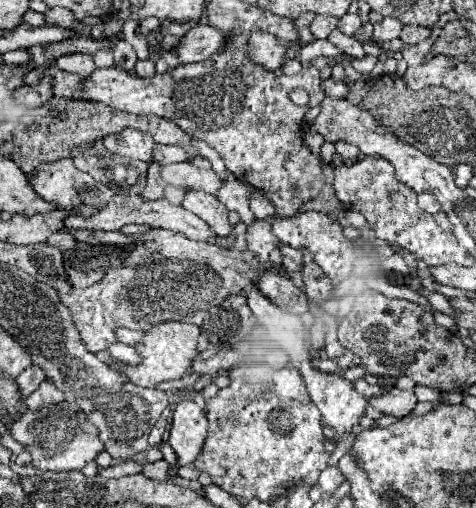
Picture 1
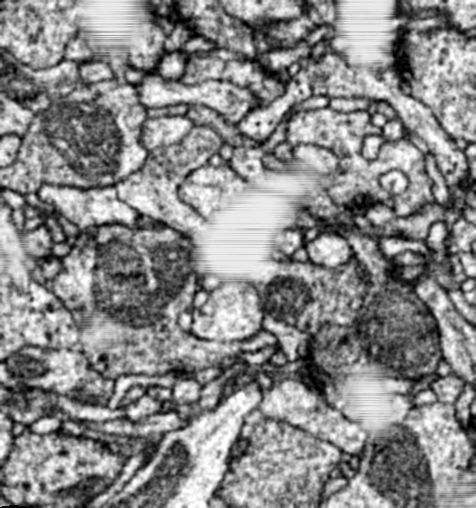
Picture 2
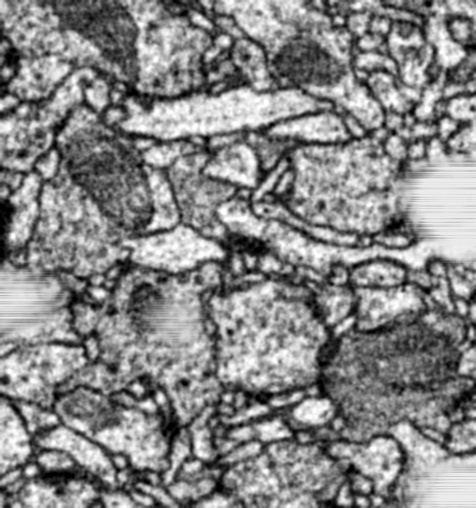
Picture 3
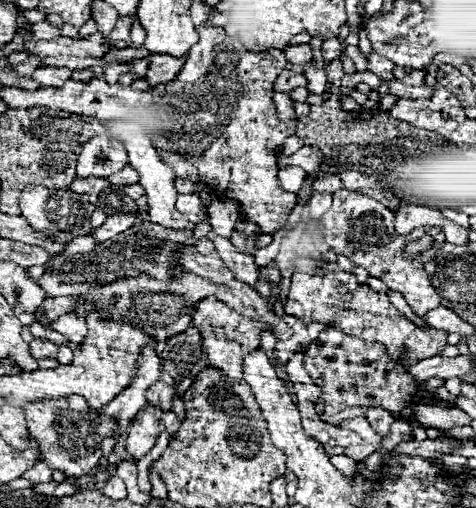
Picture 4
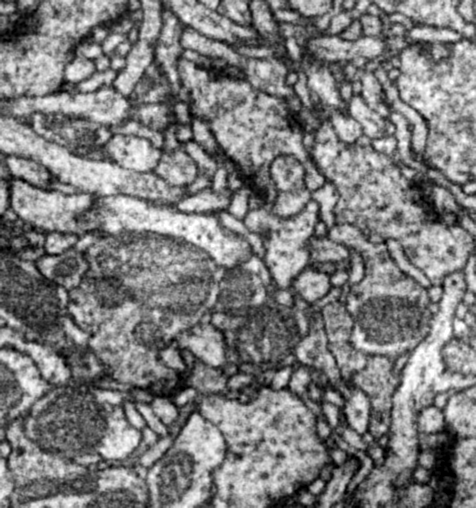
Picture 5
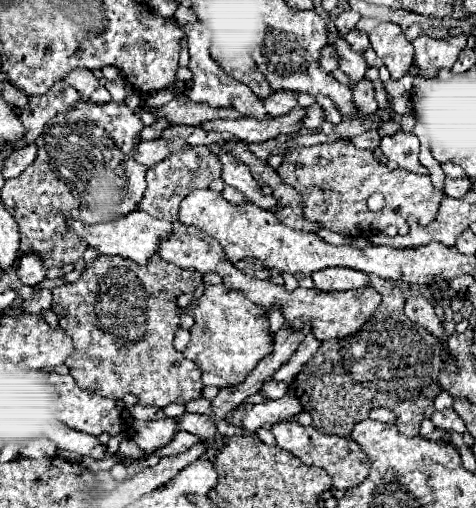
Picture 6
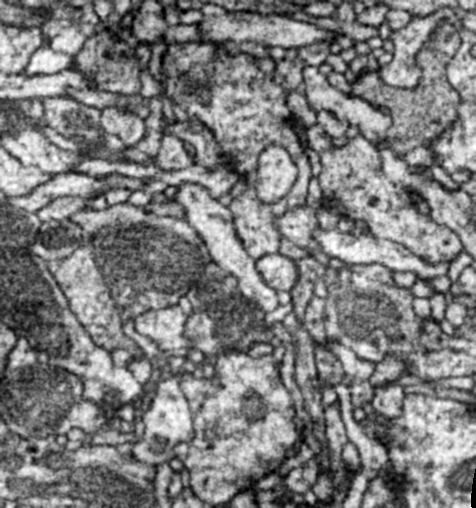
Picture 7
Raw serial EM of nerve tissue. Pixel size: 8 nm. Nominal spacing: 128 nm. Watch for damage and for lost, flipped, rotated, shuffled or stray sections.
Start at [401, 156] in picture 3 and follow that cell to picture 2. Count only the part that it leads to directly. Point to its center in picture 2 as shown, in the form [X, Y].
[336, 104]

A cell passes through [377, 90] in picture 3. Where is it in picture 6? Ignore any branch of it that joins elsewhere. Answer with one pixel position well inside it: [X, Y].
[351, 63]

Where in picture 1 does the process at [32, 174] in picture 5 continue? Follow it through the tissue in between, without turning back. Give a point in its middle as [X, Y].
[59, 181]

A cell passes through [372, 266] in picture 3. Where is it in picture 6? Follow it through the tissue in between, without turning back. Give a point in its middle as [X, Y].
[347, 279]

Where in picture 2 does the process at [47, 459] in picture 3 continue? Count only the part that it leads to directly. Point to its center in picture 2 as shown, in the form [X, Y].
[49, 425]

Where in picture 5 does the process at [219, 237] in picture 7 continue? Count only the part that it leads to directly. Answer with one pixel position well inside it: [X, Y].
[255, 265]

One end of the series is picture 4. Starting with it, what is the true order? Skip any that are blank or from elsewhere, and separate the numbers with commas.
4, 1, 7, 5, 2, 6, 3

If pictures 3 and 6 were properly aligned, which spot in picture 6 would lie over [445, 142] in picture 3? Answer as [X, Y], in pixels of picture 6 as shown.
[426, 144]

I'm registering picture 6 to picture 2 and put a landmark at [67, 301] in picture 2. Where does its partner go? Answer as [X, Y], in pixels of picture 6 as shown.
[65, 324]

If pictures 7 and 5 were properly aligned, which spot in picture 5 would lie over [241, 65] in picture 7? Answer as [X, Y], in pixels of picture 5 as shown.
[251, 83]

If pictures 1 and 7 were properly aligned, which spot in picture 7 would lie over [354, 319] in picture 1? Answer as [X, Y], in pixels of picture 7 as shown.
[334, 305]

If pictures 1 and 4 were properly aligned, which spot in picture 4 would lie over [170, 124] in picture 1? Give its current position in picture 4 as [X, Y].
[149, 142]

